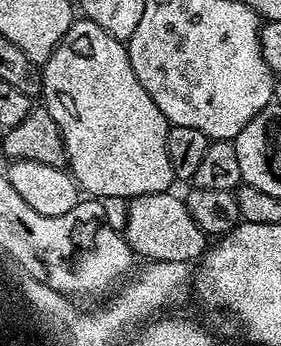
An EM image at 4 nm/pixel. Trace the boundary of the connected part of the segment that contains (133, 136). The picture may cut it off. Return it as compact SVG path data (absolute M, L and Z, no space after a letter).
M77 18L42 64L42 106L54 117L54 125L62 133L68 154L67 170L76 180L81 192L101 201L129 201L144 194L162 194L174 183L170 153L166 151L168 118L150 101L150 93L142 89L142 81L134 77L127 46L110 37L106 29L94 21Z

